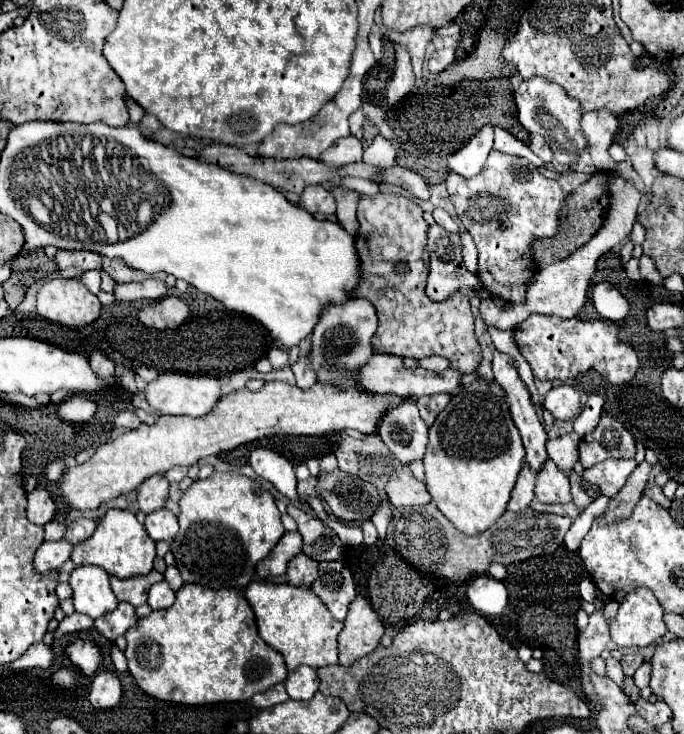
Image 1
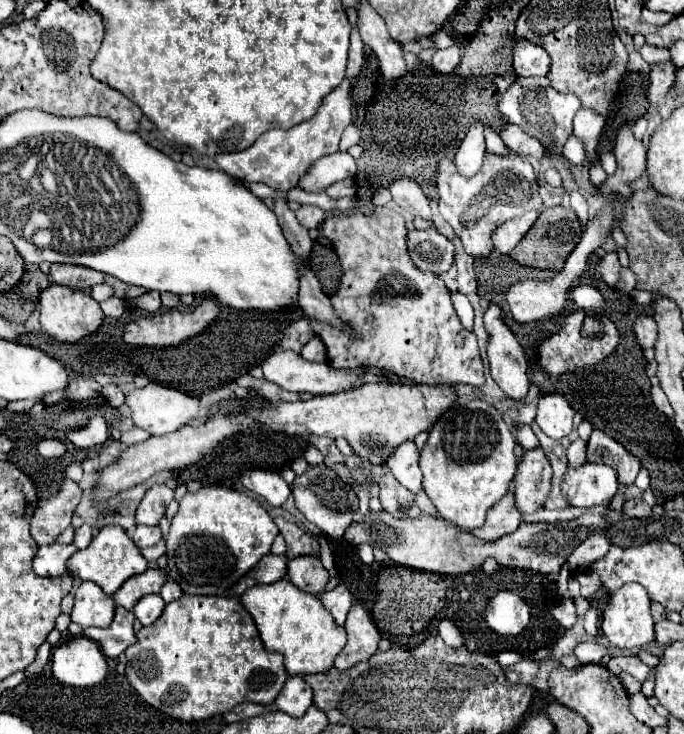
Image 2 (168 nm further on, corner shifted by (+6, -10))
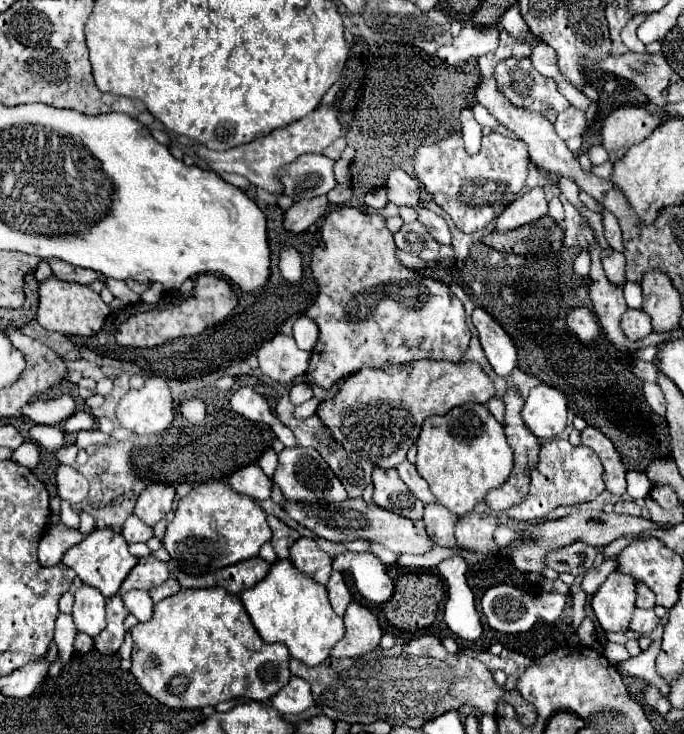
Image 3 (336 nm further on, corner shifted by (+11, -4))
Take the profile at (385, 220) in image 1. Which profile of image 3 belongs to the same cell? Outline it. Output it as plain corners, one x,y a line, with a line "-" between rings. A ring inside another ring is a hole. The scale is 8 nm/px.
337,208
325,218
321,236
323,246
315,248
311,254
311,272
321,290
315,304
307,310
307,316
313,318
321,330
307,370
311,386
331,390
337,380
355,374
363,366
383,368
387,362
403,364
421,358
459,362
463,358
471,334
465,324
461,300
449,290
449,286
421,276
397,262
393,234
387,230
381,214
365,214
357,208

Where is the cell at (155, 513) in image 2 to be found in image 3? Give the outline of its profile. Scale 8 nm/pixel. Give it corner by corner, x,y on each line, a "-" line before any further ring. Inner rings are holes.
149,484
135,506
135,514
149,526
155,526
159,520
165,518
165,514
171,510
175,498
175,488
165,484

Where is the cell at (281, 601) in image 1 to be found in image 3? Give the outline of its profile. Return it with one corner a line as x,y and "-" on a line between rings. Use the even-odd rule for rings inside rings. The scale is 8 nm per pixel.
289,558
275,560
267,576
251,590
245,590
241,600
259,636
269,644
283,642
289,648
289,654
307,666
317,666
327,660
329,650
345,636
343,618
333,612
327,588
297,570

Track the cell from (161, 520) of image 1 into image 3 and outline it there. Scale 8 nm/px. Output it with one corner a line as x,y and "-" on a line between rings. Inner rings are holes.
129,516
123,524
121,534
131,544
131,542
147,542
153,536
153,530
151,530
151,526
141,522
137,516

